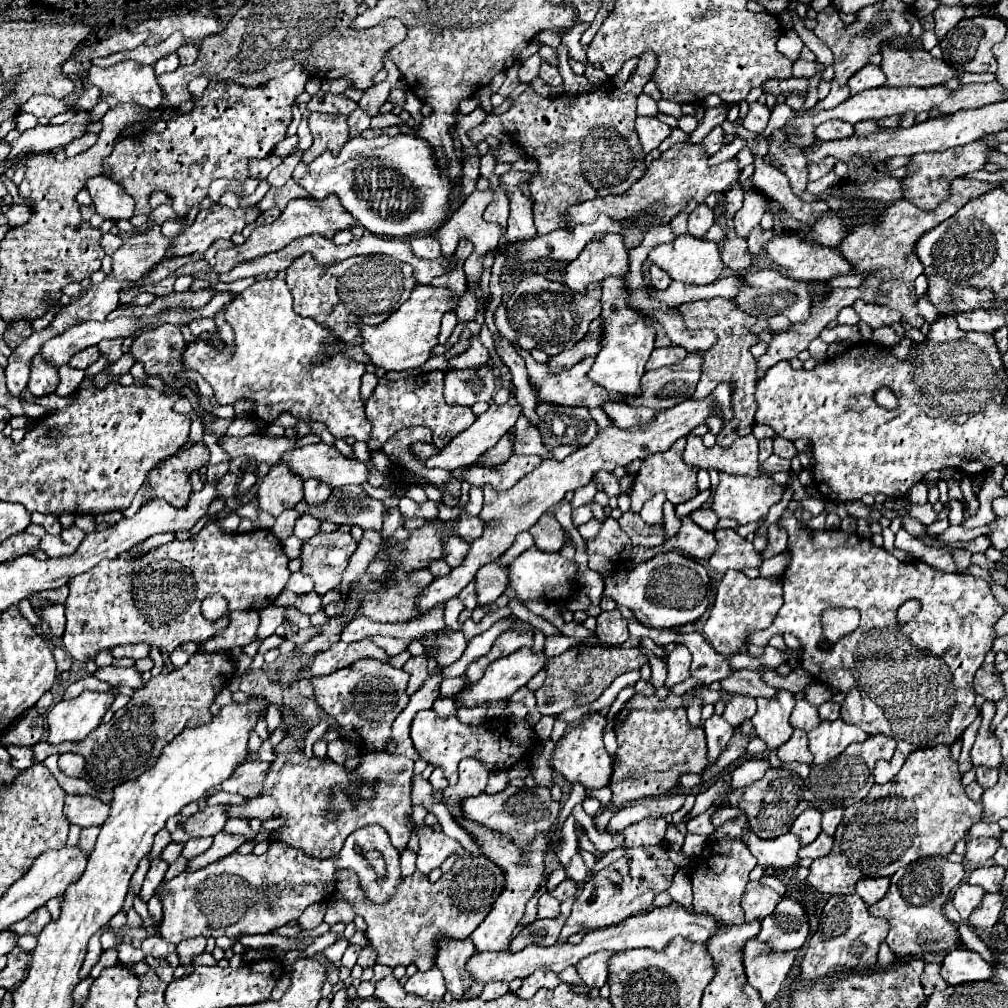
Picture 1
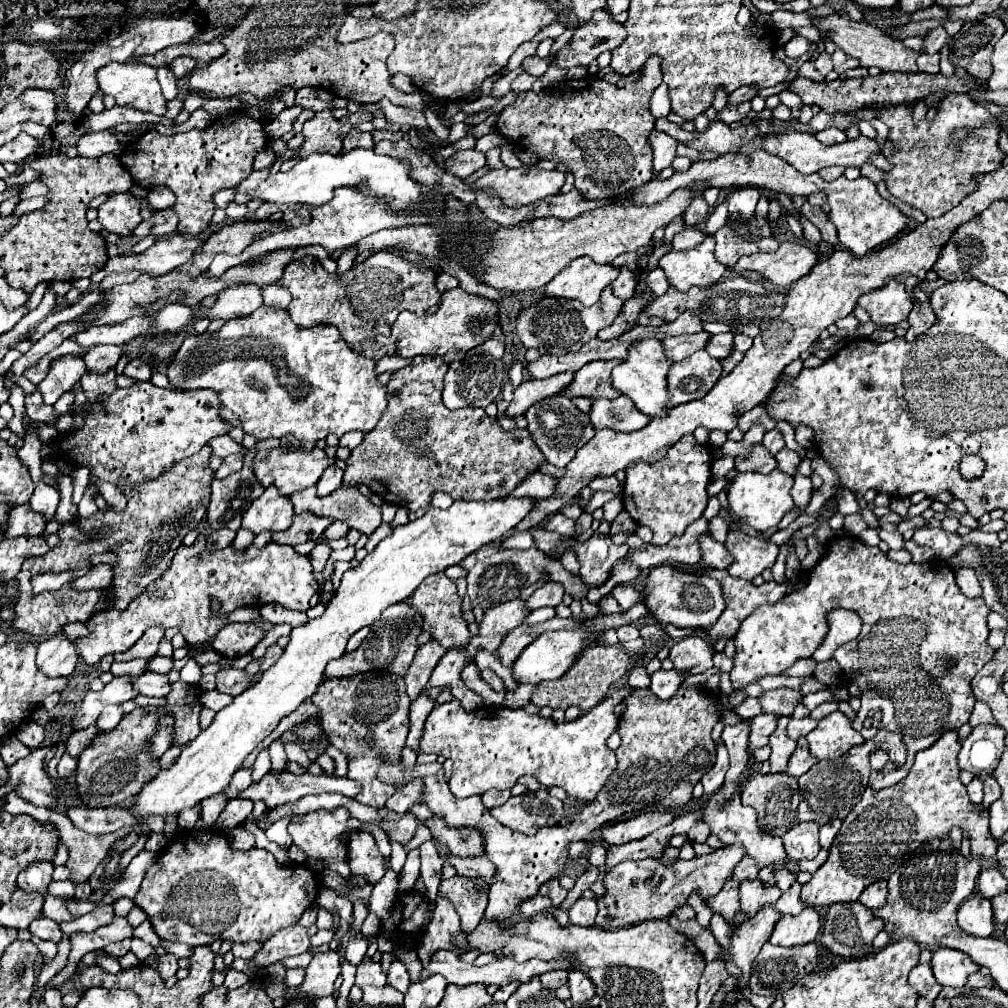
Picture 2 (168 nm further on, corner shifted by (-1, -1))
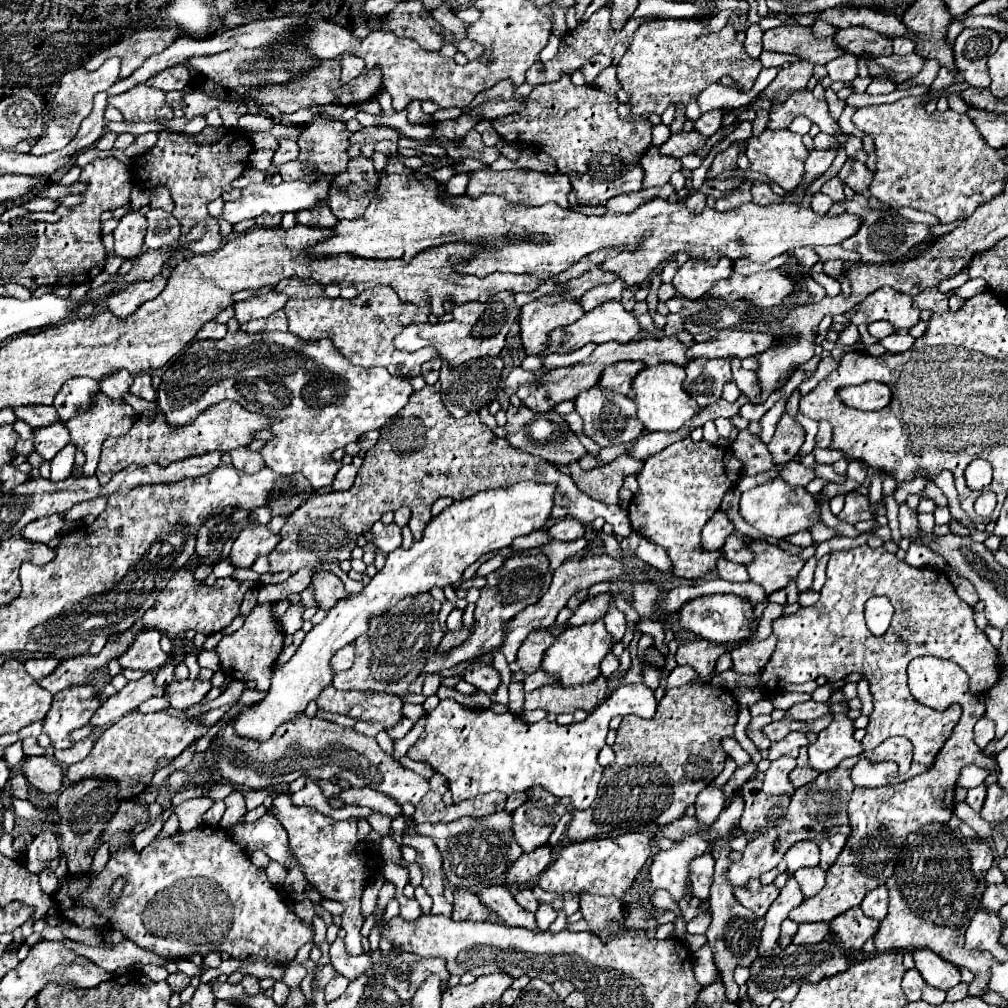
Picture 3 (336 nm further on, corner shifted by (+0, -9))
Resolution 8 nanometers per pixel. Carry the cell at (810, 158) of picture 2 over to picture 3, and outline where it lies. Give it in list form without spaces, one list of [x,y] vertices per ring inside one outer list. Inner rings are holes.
[[[764,130],[760,136],[752,136],[748,140],[746,156],[752,164],[750,170],[768,176],[784,190],[794,190],[804,178],[804,162],[808,158],[808,148],[804,146],[800,134],[794,134],[790,130]]]

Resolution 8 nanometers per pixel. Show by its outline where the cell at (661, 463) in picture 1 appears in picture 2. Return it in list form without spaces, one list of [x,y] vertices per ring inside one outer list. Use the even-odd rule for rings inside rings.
[[[685,434],[667,454],[649,464],[633,462],[625,468],[627,482],[623,492],[623,508],[637,522],[653,532],[653,544],[665,546],[671,538],[681,536],[685,528],[703,516],[707,508],[707,486],[711,482],[713,450],[697,444],[693,434]]]

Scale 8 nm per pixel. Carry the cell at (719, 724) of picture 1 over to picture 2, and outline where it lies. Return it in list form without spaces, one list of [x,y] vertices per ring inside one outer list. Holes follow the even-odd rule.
[[[717,746],[717,762],[715,762],[715,766],[701,778],[701,784],[703,784],[705,794],[715,794],[715,792],[721,788],[727,770],[729,770],[727,750],[725,750],[725,746]]]

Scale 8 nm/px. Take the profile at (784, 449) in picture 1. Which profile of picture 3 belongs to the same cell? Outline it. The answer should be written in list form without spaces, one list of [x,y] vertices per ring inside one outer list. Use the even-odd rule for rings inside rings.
[[[790,460],[786,462],[782,468],[780,468],[780,476],[784,478],[784,482],[788,482],[790,486],[806,486],[812,478],[814,478],[814,472],[804,468],[802,462],[798,460]]]

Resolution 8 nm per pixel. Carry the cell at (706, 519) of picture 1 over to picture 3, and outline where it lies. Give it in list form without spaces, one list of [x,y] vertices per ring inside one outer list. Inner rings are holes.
[[[730,534],[722,546],[722,556],[726,560],[732,560],[732,562],[738,562],[738,564],[748,564],[752,560],[752,554],[750,550],[746,548],[746,540],[740,538],[740,536],[734,536]]]

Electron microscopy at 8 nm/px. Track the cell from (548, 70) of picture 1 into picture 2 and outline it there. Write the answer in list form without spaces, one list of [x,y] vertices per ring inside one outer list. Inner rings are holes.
[[[523,72],[523,74],[519,74],[519,76],[511,82],[511,92],[515,92],[515,94],[529,92],[529,90],[533,90],[533,82],[535,82],[535,80],[537,80],[535,76]]]

